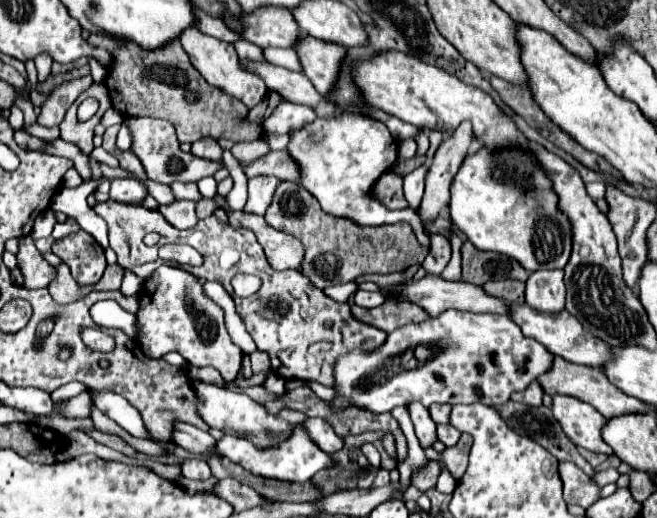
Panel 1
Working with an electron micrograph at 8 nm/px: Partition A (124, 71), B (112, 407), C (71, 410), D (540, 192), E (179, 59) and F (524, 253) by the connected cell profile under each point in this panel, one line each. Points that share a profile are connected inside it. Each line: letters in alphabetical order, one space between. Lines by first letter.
A E
B
C
D F

